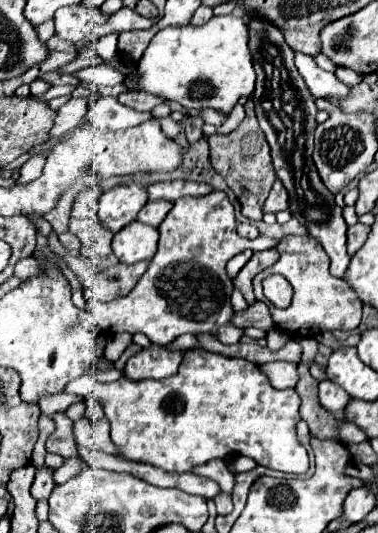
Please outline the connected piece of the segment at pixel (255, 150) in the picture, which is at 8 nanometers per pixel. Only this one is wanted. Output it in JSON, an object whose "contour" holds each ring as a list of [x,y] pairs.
{"contour":[[[249,98],[245,102],[245,120],[239,124],[237,130],[233,130],[227,136],[213,134],[207,138],[209,142],[209,160],[211,166],[215,168],[217,174],[221,174],[227,182],[227,186],[233,190],[237,200],[241,202],[241,212],[249,220],[261,220],[263,218],[263,202],[275,182],[275,170],[271,164],[271,154],[269,154],[269,144],[263,140],[263,132],[257,130],[255,126],[255,110],[253,110],[253,100]]]}

